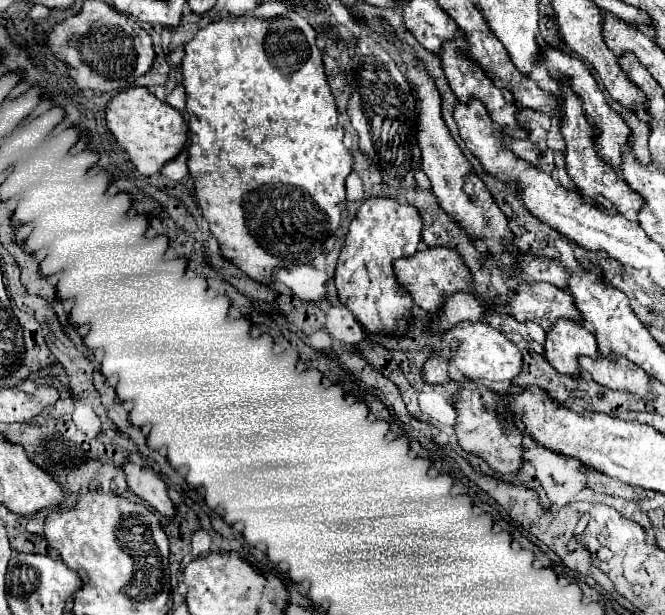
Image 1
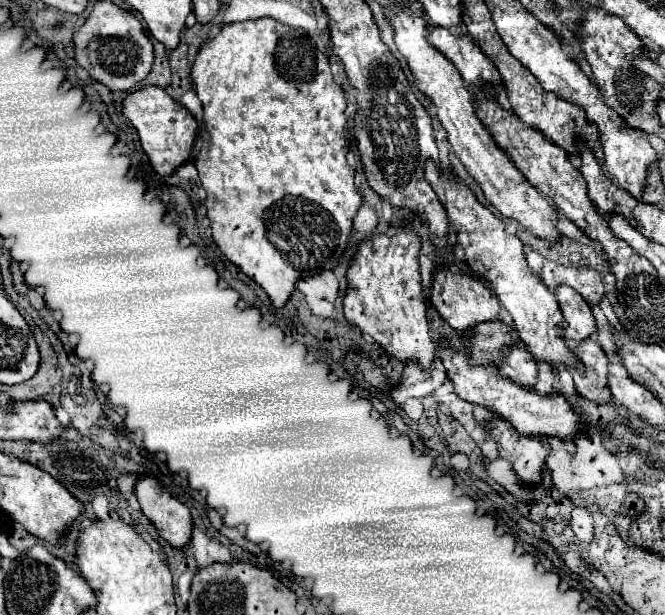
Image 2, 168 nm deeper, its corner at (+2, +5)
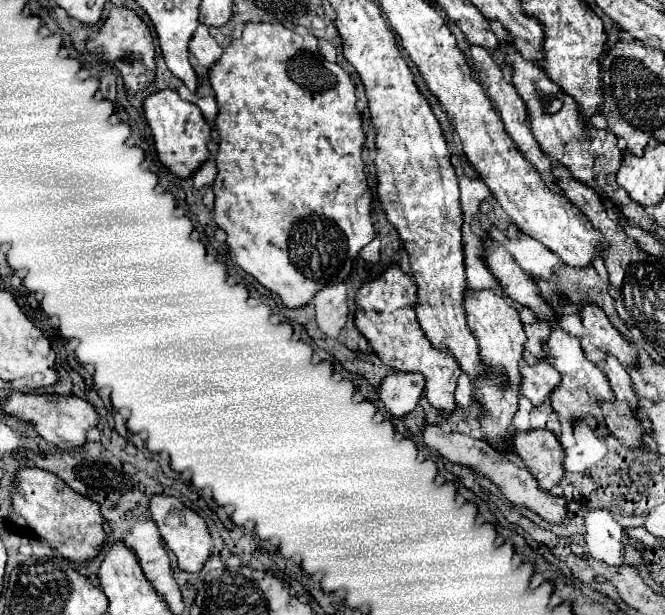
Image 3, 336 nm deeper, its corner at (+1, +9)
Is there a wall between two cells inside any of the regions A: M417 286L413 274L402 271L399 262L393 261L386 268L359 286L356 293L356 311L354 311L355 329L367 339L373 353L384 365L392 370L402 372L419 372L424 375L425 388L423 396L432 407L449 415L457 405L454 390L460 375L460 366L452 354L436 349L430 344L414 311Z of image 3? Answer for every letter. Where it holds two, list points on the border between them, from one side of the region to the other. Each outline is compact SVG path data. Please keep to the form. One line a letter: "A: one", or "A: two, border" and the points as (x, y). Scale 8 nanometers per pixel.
A: one

